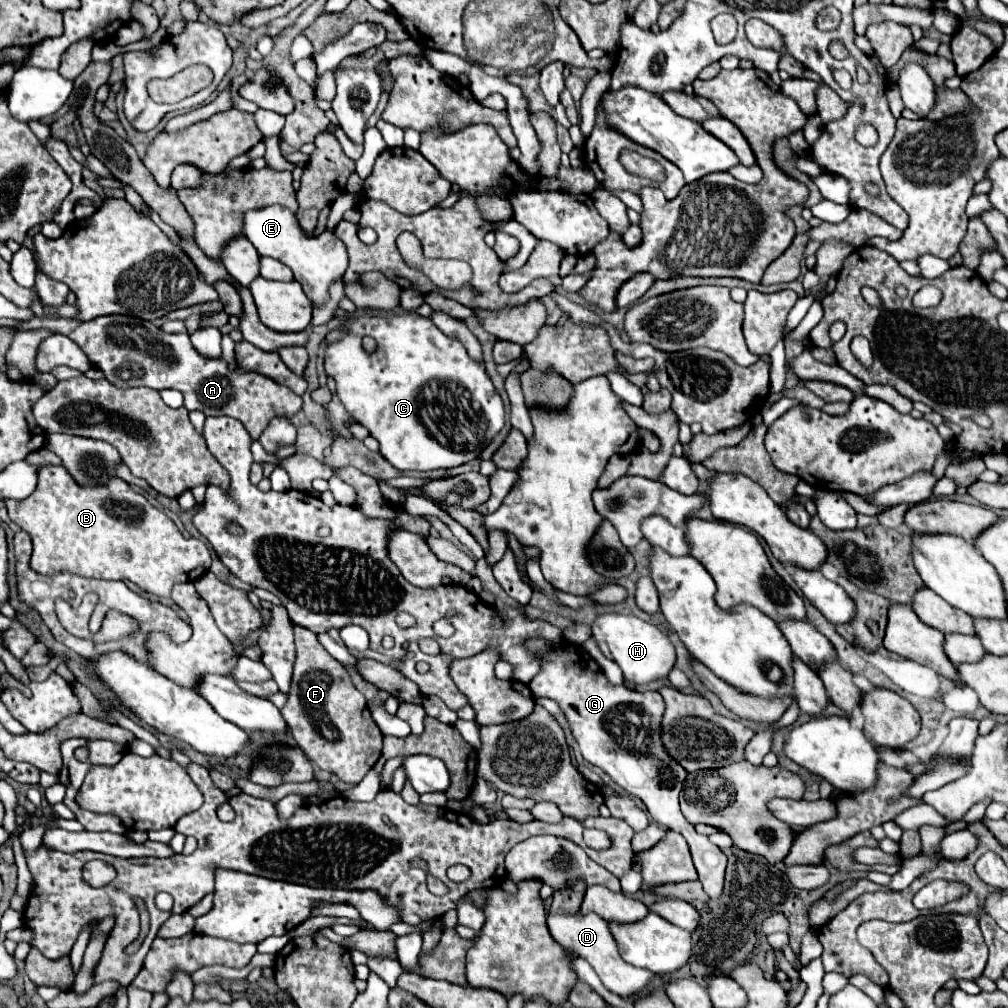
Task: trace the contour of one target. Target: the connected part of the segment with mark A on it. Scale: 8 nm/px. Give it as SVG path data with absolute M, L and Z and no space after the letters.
M112 314L112 316L100 316L90 322L84 322L78 326L74 332L68 334L70 340L74 340L88 356L94 368L102 370L106 380L120 386L150 386L154 390L164 390L164 388L174 388L184 394L184 406L188 410L202 410L206 416L232 416L244 424L252 440L258 440L260 434L266 430L272 418L276 416L286 416L292 418L300 408L302 408L302 398L290 392L286 386L276 384L274 380L254 374L254 372L242 372L242 370L228 370L226 362L222 358L218 360L206 360L198 356L194 346L190 344L188 334L164 334L158 326L146 320L138 320L134 316L124 316L124 314Z

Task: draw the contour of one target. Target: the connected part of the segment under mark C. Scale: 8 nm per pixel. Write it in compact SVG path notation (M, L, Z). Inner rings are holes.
M404 314L404 316L360 316L360 318L350 320L344 328L348 328L350 334L346 338L342 338L340 342L334 342L326 348L326 356L324 356L326 374L336 380L336 394L338 394L340 402L346 406L346 410L350 412L350 416L354 416L362 426L368 428L370 436L374 436L380 442L380 454L398 470L436 470L436 468L454 468L454 466L466 464L470 460L476 460L482 454L482 450L492 442L492 438L504 428L504 418L506 418L504 402L502 402L500 394L496 392L492 380L488 378L486 370L480 364L476 364L474 360L470 360L470 356L466 354L462 344L458 344L456 340L442 334L430 318L412 316L412 314ZM362 336L372 336L376 340L374 352L364 350Z

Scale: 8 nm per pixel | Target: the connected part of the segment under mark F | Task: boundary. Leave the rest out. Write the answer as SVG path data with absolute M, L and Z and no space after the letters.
M294 626L294 636L294 680L288 704L280 712L294 740L316 766L336 774L348 784L358 784L380 758L382 732L366 708L364 694L352 684L346 668L324 650L318 636L302 626Z

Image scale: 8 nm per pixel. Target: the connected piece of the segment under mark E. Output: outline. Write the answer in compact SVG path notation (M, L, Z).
M282 206L250 210L244 218L244 234L256 246L260 256L276 258L286 264L294 272L294 278L302 284L304 294L310 298L310 302L318 306L330 300L330 284L342 278L348 268L348 250L340 238L330 230L324 230L320 236L304 234L294 214Z

